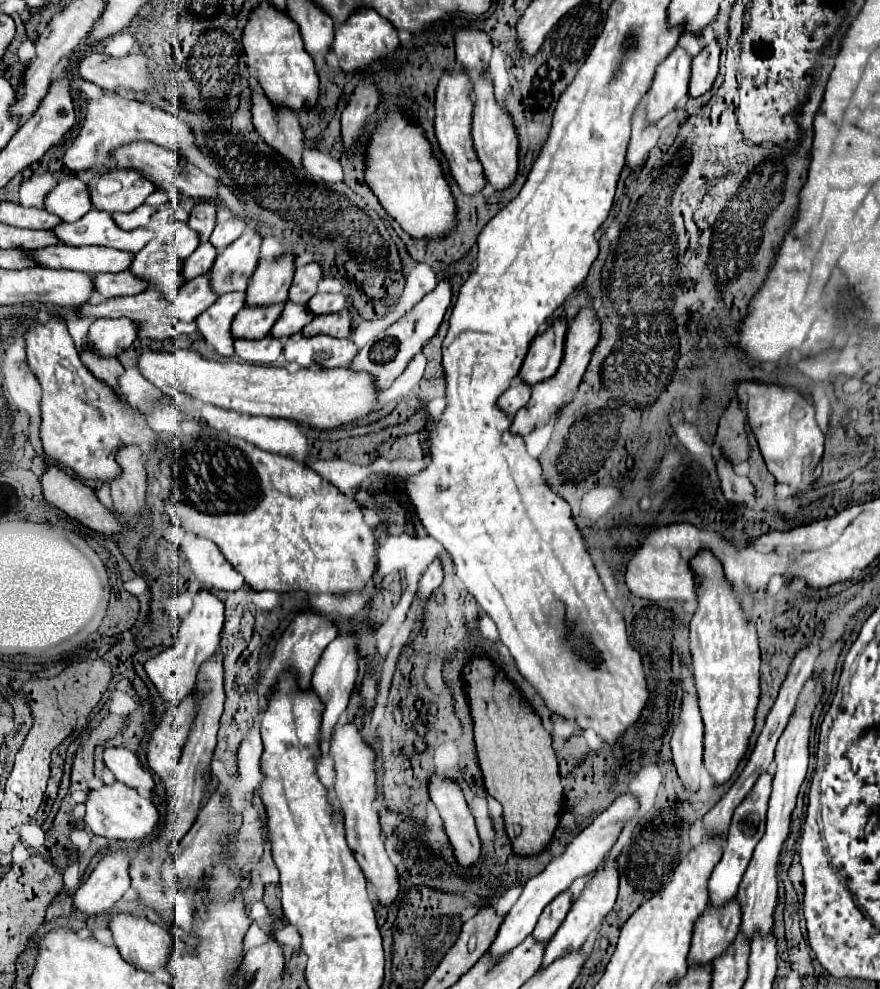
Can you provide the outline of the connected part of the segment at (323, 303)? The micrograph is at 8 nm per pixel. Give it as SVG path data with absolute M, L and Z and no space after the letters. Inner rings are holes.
M338 292L338 294L316 294L308 306L314 314L330 314L330 312L340 312L346 304L346 294Z

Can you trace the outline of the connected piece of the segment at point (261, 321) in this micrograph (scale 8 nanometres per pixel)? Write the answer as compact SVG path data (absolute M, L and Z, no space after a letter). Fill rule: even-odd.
M280 302L280 306L246 306L238 312L232 324L234 338L246 338L246 340L260 340L264 334L268 334L282 314L286 302Z

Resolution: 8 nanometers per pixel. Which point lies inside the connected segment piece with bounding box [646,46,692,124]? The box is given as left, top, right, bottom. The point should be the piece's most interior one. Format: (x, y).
(671, 83)

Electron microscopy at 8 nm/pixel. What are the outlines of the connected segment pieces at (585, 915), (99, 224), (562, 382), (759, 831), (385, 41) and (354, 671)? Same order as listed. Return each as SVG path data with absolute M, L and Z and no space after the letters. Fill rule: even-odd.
M608 860L608 862L602 862L602 866L592 872L586 888L582 890L582 894L574 900L566 920L562 922L560 930L552 936L552 940L548 942L546 946L546 954L544 954L544 964L542 966L548 966L550 962L554 962L556 958L568 954L568 952L574 952L578 948L582 948L582 944L588 940L588 936L592 936L592 932L598 928L600 920L606 916L606 912L612 910L614 902L616 902L616 896L618 896L618 872L616 872L616 860Z
M96 208L72 224L64 222L56 226L54 232L68 246L94 244L94 246L108 246L126 252L142 250L154 238L154 232L148 228L120 230L120 226L116 226L116 222L108 212Z
M582 308L574 320L570 322L568 326L568 334L566 334L566 342L564 342L564 356L562 356L562 362L556 370L556 374L544 382L538 382L536 386L532 386L532 398L530 402L516 412L514 416L514 424L512 424L512 432L518 432L522 436L530 434L532 430L548 424L548 420L562 410L564 406L564 396L570 392L570 390L576 390L584 372L586 372L586 366L590 362L590 354L594 350L594 346L598 344L598 338L600 336L600 318L598 314L592 310L592 308Z
M764 772L760 774L760 778L756 780L752 792L746 794L744 802L736 808L730 830L728 830L728 842L724 848L724 856L722 860L716 864L710 880L708 880L708 892L710 892L710 902L714 906L722 906L724 902L728 902L730 898L734 898L740 878L744 876L744 870L748 868L748 862L752 858L752 852L758 844L758 840L764 834L764 822L766 822L766 808L768 808L768 798L770 798L770 790L772 790L772 774Z
M358 8L354 10L354 14L350 14L346 22L336 24L332 48L338 56L338 64L342 70L366 70L368 66L372 66L374 62L392 54L398 48L398 34L386 18L376 14L376 10Z
M342 634L338 636L322 654L314 676L312 676L312 690L320 696L320 700L324 702L324 716L322 716L322 742L330 740L332 728L336 726L340 714L346 710L350 694L354 690L356 684L356 676L358 676L358 644L356 644L356 636L354 634Z

